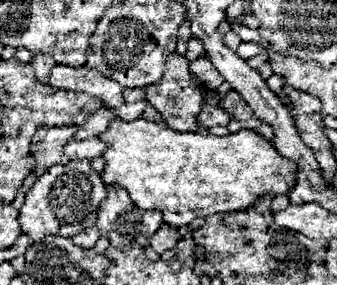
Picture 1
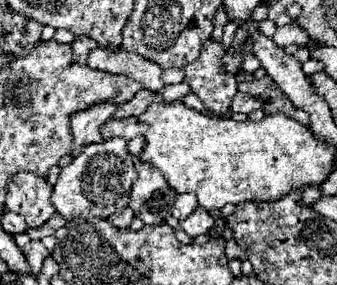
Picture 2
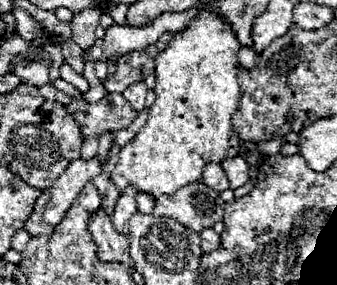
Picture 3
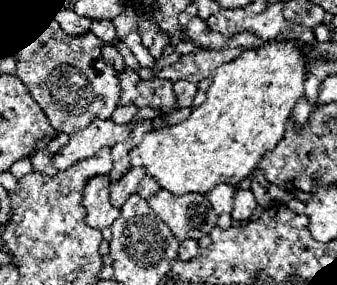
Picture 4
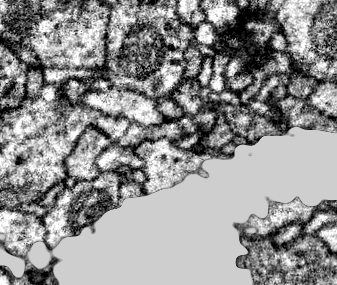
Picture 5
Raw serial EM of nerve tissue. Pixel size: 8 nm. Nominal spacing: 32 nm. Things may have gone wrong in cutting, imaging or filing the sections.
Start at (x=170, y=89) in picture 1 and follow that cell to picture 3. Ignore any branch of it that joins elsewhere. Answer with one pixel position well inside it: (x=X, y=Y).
(x=113, y=113)

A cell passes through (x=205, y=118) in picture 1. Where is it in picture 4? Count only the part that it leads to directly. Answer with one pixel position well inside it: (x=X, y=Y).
(x=186, y=91)

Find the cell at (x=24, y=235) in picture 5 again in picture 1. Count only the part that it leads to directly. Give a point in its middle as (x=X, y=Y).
(x=0, y=222)

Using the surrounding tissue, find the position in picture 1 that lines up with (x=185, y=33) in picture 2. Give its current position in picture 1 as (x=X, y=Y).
(x=147, y=50)

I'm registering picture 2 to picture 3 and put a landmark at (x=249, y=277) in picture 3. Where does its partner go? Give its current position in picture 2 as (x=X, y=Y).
(x=100, y=267)

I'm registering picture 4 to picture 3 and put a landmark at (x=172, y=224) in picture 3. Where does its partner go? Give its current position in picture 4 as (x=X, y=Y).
(x=162, y=221)

